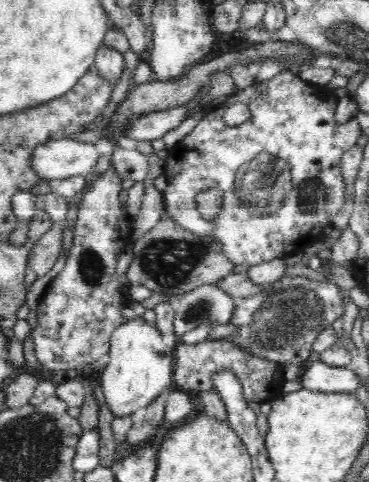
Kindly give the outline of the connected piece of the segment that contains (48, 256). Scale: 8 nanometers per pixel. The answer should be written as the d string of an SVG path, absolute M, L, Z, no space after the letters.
M53 222L53 228L39 238L28 257L29 268L37 277L47 275L63 251L62 224Z

